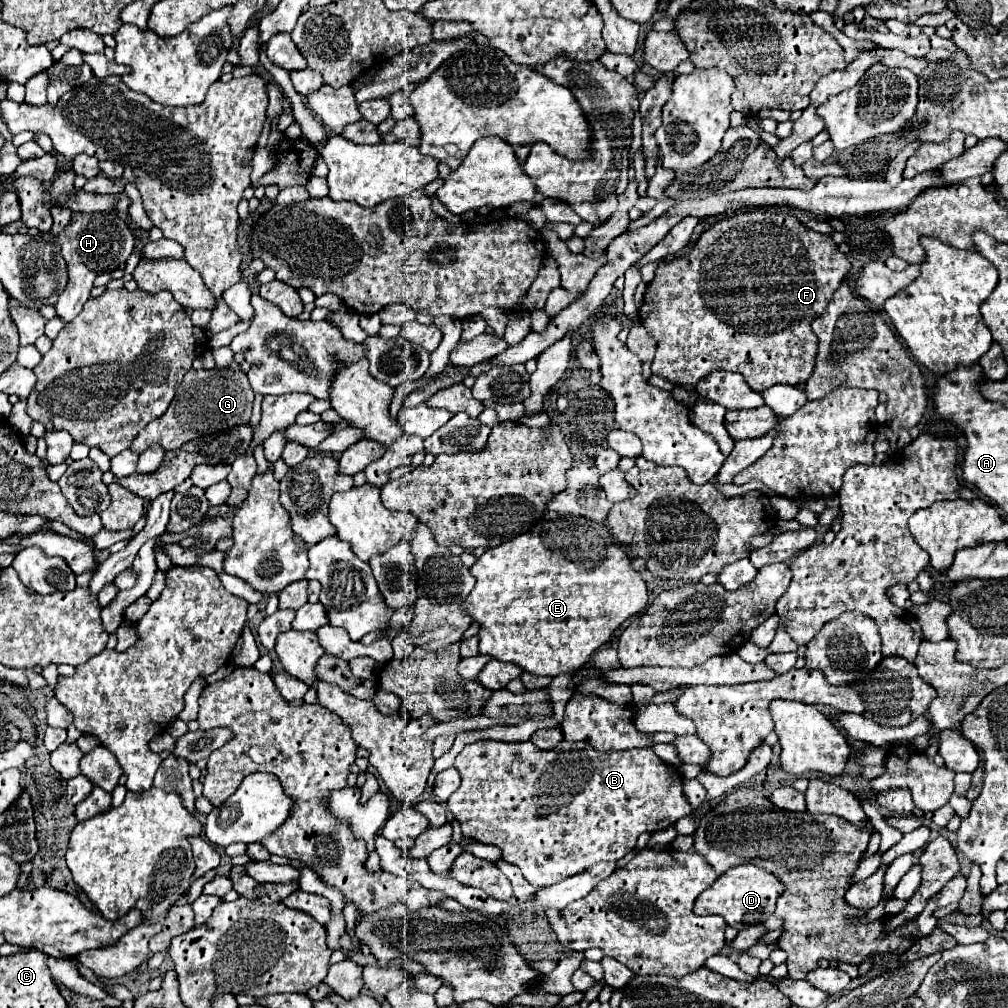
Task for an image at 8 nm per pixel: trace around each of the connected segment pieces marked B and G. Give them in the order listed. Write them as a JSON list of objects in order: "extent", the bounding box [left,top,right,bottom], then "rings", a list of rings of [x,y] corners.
[{"extent":[447,739,693,887],"rings":[[[481,739],[475,743],[469,743],[463,747],[463,751],[457,755],[453,767],[461,773],[461,785],[459,789],[449,797],[447,807],[453,813],[453,817],[459,821],[461,831],[465,837],[477,839],[479,843],[487,843],[487,845],[495,845],[503,851],[503,859],[511,865],[517,865],[523,873],[523,877],[537,887],[547,887],[553,883],[559,883],[567,877],[573,877],[577,873],[581,873],[585,867],[593,865],[593,863],[601,863],[601,861],[619,861],[621,857],[625,857],[637,843],[637,837],[645,831],[655,833],[655,831],[663,831],[671,825],[675,825],[681,817],[687,817],[693,813],[693,807],[689,805],[689,801],[683,795],[683,775],[677,767],[661,761],[653,749],[635,749],[635,751],[609,751],[609,753],[599,753],[593,747],[587,747],[587,743],[569,743],[569,741],[561,741],[553,751],[541,751],[537,749],[531,741],[523,741],[523,743],[503,743],[503,741],[491,741],[491,739]]]},{"extent":[131,369,255,453],"rings":[[[191,369],[177,387],[175,399],[171,401],[165,415],[151,421],[131,443],[131,449],[141,453],[151,445],[161,445],[165,451],[179,449],[183,443],[189,443],[197,437],[211,435],[217,431],[225,431],[237,427],[241,423],[249,423],[253,411],[255,393],[249,385],[247,373],[233,369]]]}]

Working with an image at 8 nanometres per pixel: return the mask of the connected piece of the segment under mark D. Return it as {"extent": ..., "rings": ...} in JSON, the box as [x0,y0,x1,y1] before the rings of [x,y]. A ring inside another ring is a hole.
{"extent":[693,865,783,929],"rings":[[[737,865],[723,873],[709,889],[705,889],[693,907],[695,915],[721,915],[727,925],[735,929],[745,929],[757,923],[763,923],[773,911],[775,911],[775,901],[783,893],[783,883],[767,873],[765,869],[759,869],[755,865]]]}

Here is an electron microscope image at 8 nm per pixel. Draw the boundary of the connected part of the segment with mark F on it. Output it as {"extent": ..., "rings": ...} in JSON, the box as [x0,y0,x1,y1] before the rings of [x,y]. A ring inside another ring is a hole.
{"extent":[639,215,851,393],"rings":[[[735,215],[731,219],[723,219],[723,221],[715,223],[699,237],[699,241],[695,243],[695,247],[691,249],[691,253],[687,257],[675,259],[671,263],[661,263],[655,271],[655,279],[647,285],[647,291],[643,295],[643,303],[639,309],[639,319],[641,319],[641,325],[649,331],[649,335],[657,339],[657,353],[653,359],[653,375],[661,375],[675,385],[697,385],[711,371],[719,371],[719,369],[735,371],[735,373],[741,373],[745,377],[745,381],[749,383],[749,387],[755,389],[757,393],[765,391],[777,383],[783,383],[783,385],[805,383],[813,373],[815,355],[817,355],[817,339],[815,339],[815,333],[811,331],[811,321],[823,313],[831,295],[841,285],[841,281],[849,273],[849,269],[851,269],[849,257],[845,257],[845,253],[839,251],[837,243],[833,247],[833,239],[829,235],[821,235],[821,233],[807,229],[793,215],[785,215],[783,227],[775,227],[775,231],[761,229],[761,225],[751,223],[751,217],[747,217],[747,215]]]}

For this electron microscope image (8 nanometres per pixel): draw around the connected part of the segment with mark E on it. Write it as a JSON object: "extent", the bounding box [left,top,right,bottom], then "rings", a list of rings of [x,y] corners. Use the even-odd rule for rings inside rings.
{"extent":[463,529,649,677],"rings":[[[533,529],[495,549],[487,549],[471,567],[471,573],[477,585],[465,599],[463,609],[481,623],[479,653],[515,663],[533,675],[555,677],[559,673],[575,673],[613,637],[621,623],[637,615],[649,599],[641,573],[631,567],[631,559],[615,539],[603,539],[603,559],[599,559],[599,565],[587,568],[561,555],[561,547],[547,547],[539,531]]]}

